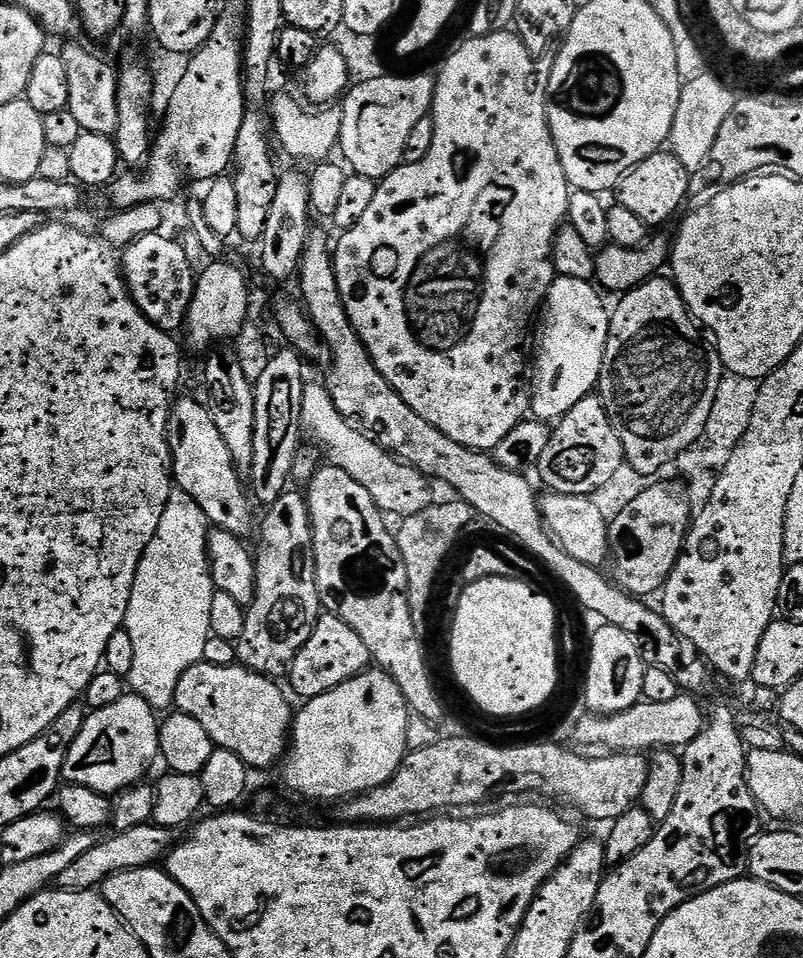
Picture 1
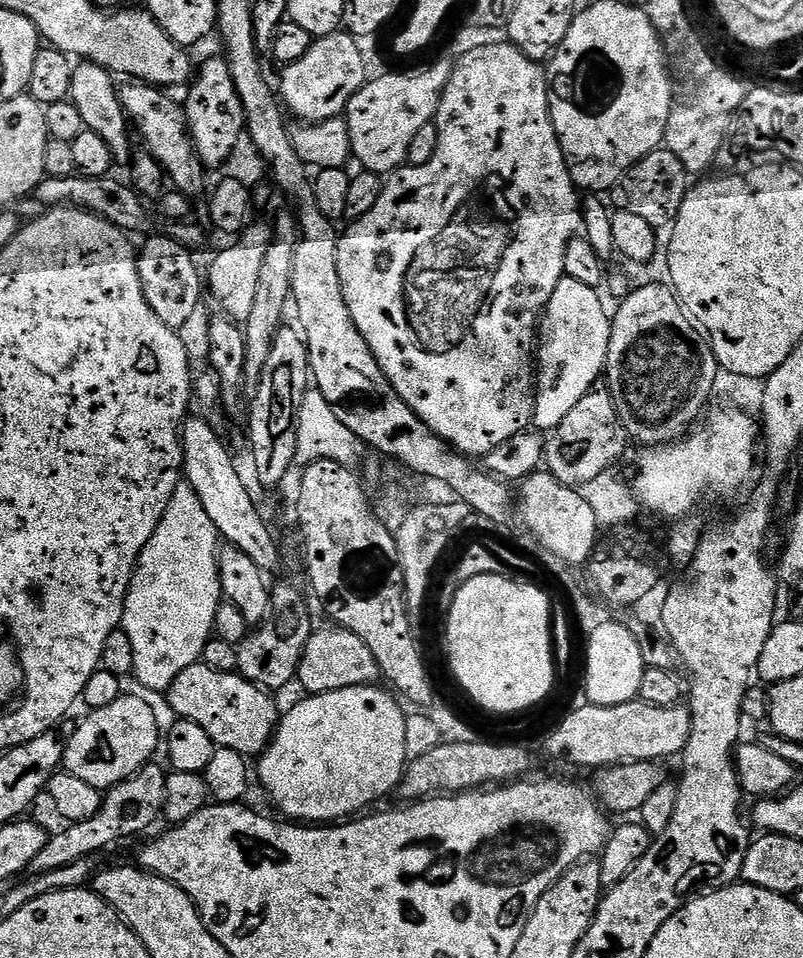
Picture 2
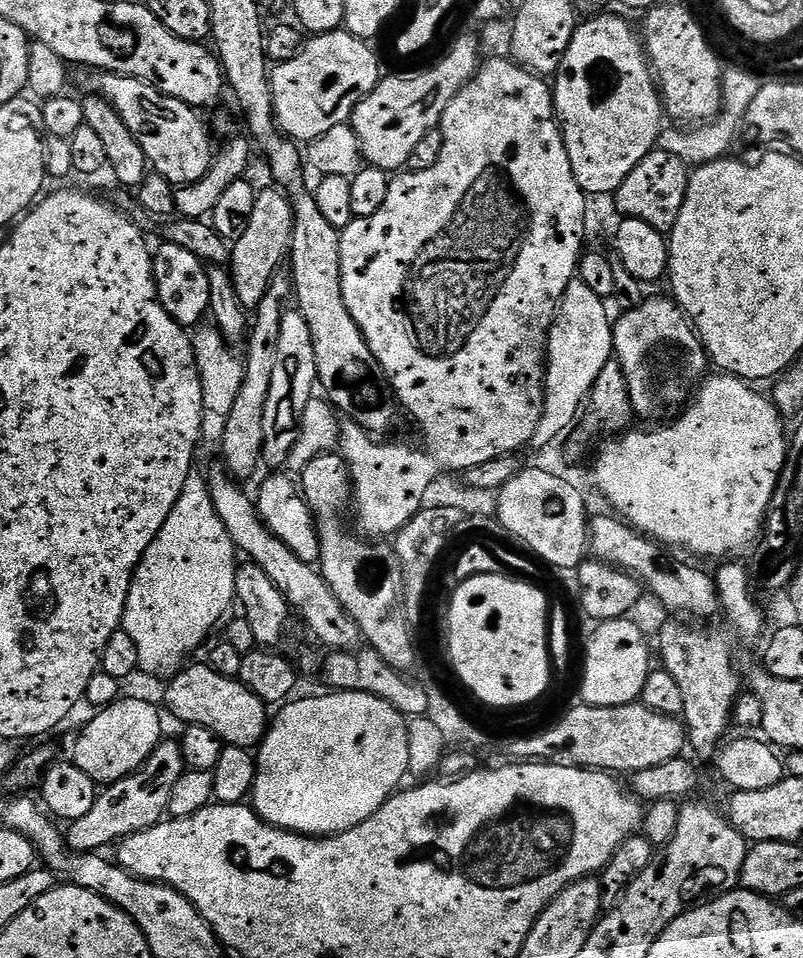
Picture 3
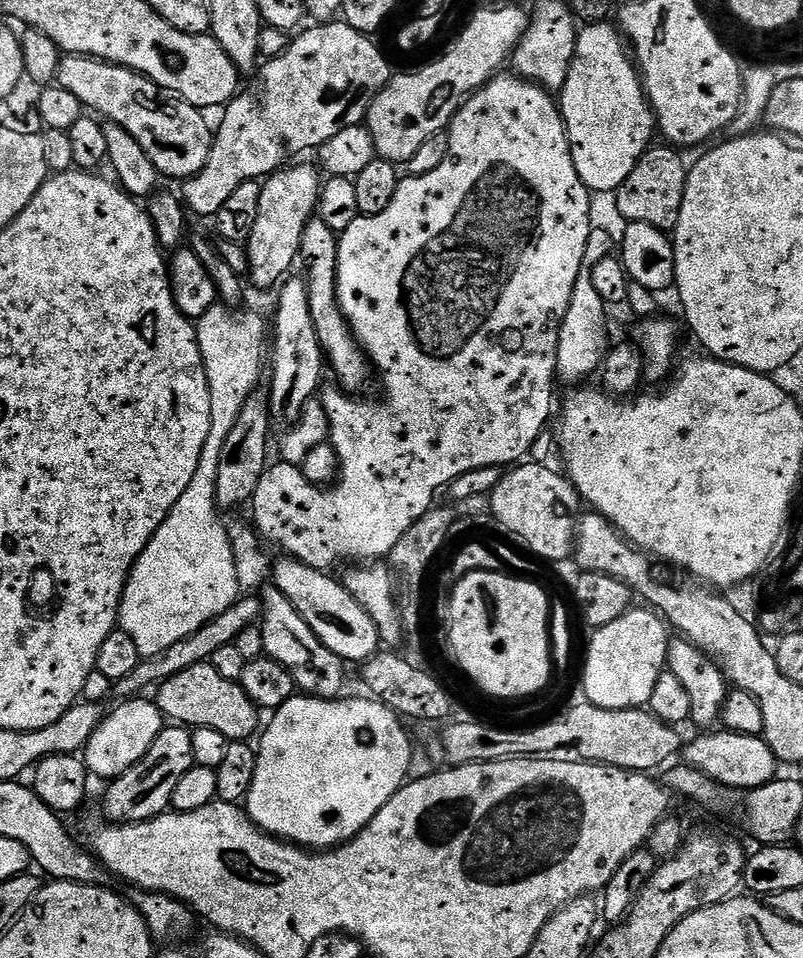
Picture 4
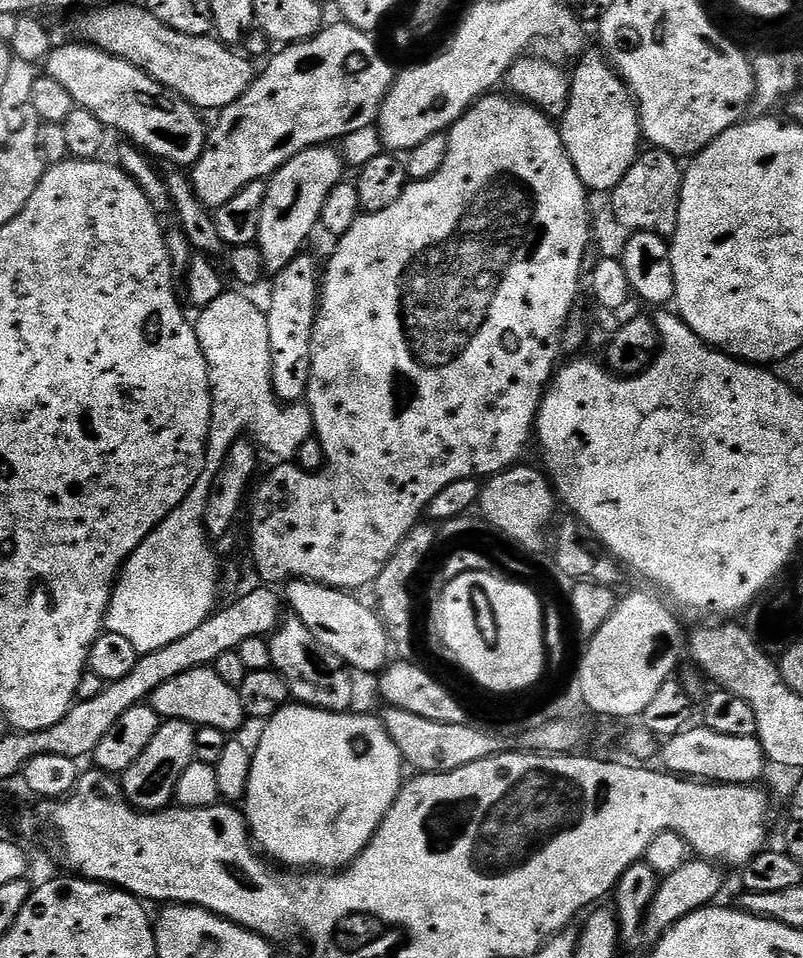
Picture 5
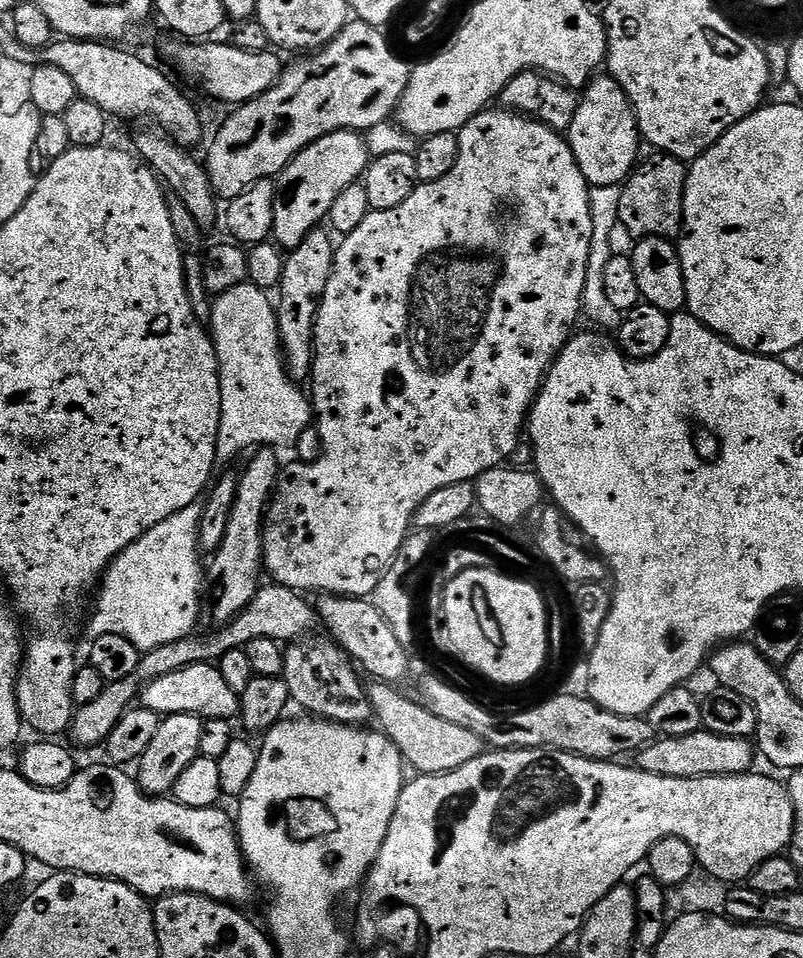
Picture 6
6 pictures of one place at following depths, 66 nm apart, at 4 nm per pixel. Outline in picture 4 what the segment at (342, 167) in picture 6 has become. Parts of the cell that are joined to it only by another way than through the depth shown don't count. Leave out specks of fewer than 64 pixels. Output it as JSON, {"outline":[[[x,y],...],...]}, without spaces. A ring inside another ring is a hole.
{"outline":[[[300,164],[297,168],[281,167],[263,181],[258,198],[258,222],[254,222],[254,234],[250,234],[246,245],[248,276],[254,287],[275,289],[291,273],[288,271],[292,263],[297,263],[304,227],[314,218],[320,203],[322,176],[319,174],[310,165]]]}

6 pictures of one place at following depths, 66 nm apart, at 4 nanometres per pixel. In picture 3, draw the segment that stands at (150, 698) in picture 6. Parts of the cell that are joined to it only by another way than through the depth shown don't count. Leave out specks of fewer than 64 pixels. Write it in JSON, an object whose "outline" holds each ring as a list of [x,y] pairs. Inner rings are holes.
{"outline":[[[200,662],[193,668],[188,667],[181,667],[169,679],[173,679],[168,684],[169,710],[178,719],[184,720],[185,725],[197,724],[210,730],[225,745],[255,749],[264,739],[270,723],[270,712],[264,701],[259,700],[239,679],[218,674],[207,663]]]}

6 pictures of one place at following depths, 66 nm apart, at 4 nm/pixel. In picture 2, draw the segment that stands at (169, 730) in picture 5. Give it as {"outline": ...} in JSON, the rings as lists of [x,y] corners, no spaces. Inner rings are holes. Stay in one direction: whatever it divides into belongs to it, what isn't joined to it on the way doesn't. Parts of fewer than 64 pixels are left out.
{"outline":[[[149,762],[136,775],[104,792],[104,801],[94,814],[94,818],[86,818],[77,824],[68,824],[60,833],[49,835],[46,846],[42,846],[42,854],[34,858],[31,871],[35,874],[46,874],[50,870],[58,870],[62,866],[70,866],[70,862],[87,860],[95,857],[95,852],[116,844],[119,840],[128,840],[139,832],[144,832],[157,819],[161,819],[166,798],[166,782],[168,772],[160,769],[156,762]]]}

